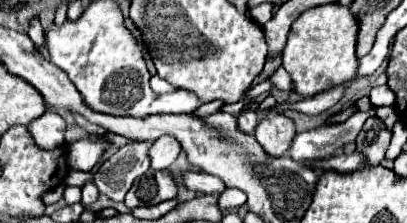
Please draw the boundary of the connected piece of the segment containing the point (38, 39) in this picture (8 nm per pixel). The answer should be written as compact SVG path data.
M34 19L34 21L30 23L30 29L28 29L28 37L30 37L34 45L36 45L36 49L40 49L40 47L44 45L44 29L42 29L42 25L40 25L40 21L38 21L38 19Z

